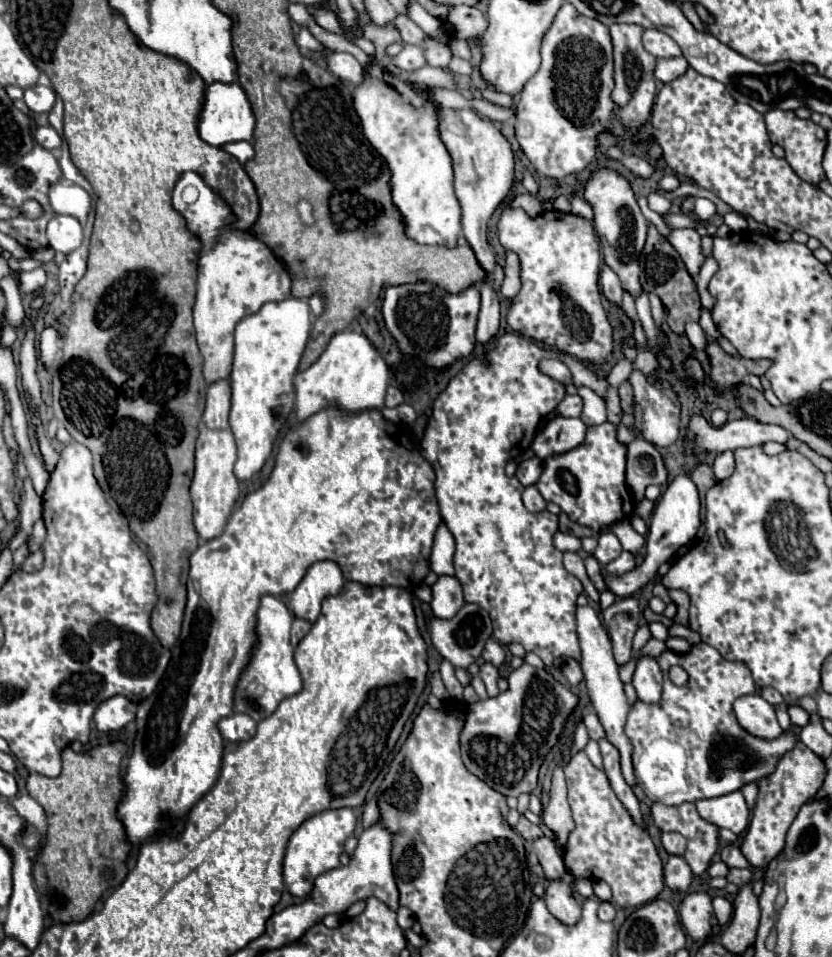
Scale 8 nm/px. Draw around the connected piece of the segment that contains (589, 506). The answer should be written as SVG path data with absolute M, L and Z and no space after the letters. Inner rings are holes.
M609 421L587 427L585 441L559 455L551 455L543 461L543 473L537 481L537 489L545 501L551 501L569 515L571 521L589 525L593 531L601 529L601 523L615 523L627 519L633 513L633 497L625 483L625 451L627 445L619 443L617 427Z

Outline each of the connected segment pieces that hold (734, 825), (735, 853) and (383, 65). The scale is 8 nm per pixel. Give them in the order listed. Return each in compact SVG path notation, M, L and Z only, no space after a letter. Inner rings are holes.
M733 791L713 799L701 799L695 805L705 821L717 827L731 829L737 835L743 833L749 825L749 807L741 791Z
M727 845L721 849L721 859L729 865L729 867L745 867L749 869L751 863L745 859L745 855L741 855L741 849L737 845Z
M363 25L363 37L373 41L377 53L375 63L365 69L363 85L353 89L355 111L361 119L365 137L383 155L391 169L393 203L403 215L407 235L413 237L417 243L455 247L455 241L461 235L461 209L453 193L451 157L437 131L437 107L429 101L425 93L413 91L413 87L407 81L387 71L389 63L407 71L421 69L427 63L423 51L415 45L403 43L399 55L387 55L387 47L399 43L399 31L391 25Z

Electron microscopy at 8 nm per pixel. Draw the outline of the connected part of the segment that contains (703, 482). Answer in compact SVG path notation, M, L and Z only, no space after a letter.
M701 463L701 465L695 467L695 471L691 473L691 479L693 479L693 483L695 483L697 489L699 489L699 497L701 497L701 501L705 499L707 489L713 487L713 485L717 483L717 479L715 479L715 475L713 475L713 469L711 469L709 465L705 465L705 463Z

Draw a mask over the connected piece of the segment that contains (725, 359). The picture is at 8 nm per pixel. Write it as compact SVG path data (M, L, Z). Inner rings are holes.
M711 343L707 353L713 359L711 379L725 389L733 389L749 373L763 375L771 365L769 361L751 361L751 359L743 359L743 357L733 357L733 355L725 353L717 343Z

